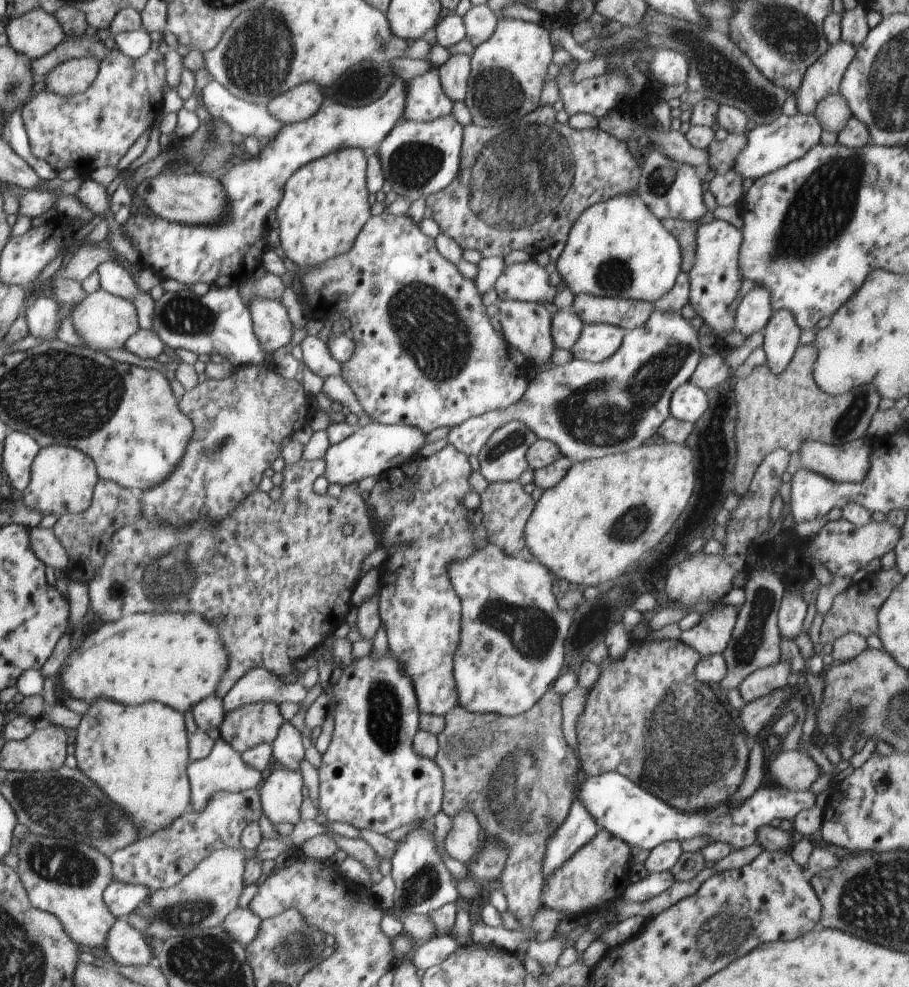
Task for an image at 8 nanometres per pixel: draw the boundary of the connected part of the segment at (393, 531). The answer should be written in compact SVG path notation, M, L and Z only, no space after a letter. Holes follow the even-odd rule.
M448 443L436 454L423 457L412 457L401 463L400 466L390 468L386 472L378 475L378 482L376 486L369 491L368 500L366 503L366 510L368 510L368 518L370 519L370 528L373 535L377 537L378 544L384 550L388 550L388 558L381 561L381 576L379 579L378 590L378 612L382 621L382 626L386 630L386 636L388 639L389 653L398 660L398 664L402 667L402 674L408 674L410 676L410 682L414 684L414 694L416 694L416 700L418 700L418 708L421 714L438 715L445 717L454 707L459 706L458 703L458 688L456 688L456 680L454 680L454 655L458 646L460 646L460 631L461 631L461 600L448 576L448 570L450 570L450 562L454 560L466 560L470 558L471 554L474 554L476 548L476 540L478 539L475 531L475 526L470 526L470 520L468 520L468 509L464 507L463 499L471 492L470 473L473 471L470 467L466 454L462 454L461 450L456 450L454 446ZM372 522L378 522L380 528L374 530L376 526Z

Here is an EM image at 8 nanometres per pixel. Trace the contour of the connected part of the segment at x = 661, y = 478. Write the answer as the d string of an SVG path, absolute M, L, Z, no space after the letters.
M653 441L646 442L636 448L636 450L629 450L628 452L621 452L613 455L606 455L602 458L585 460L582 462L573 463L564 475L564 478L556 486L546 489L541 498L537 501L528 522L524 528L524 540L529 551L533 554L542 566L545 566L552 574L558 576L562 580L566 580L569 584L574 586L597 586L604 588L608 584L616 581L616 578L622 576L646 554L650 552L662 538L664 534L670 530L670 526L676 522L678 512L684 510L684 506L688 504L690 496L694 490L694 463L692 462L692 452L686 445L662 442L656 444Z

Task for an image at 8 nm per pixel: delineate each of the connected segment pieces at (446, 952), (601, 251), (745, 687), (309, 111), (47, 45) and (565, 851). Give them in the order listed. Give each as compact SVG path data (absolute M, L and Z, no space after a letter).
M452 935L431 938L426 944L417 947L414 956L410 958L416 968L426 970L442 964L448 956L456 952L458 944Z
M628 192L614 196L587 208L569 230L565 248L556 261L556 270L561 275L561 289L568 288L574 294L616 297L655 303L670 292L682 271L682 251L678 239L662 226L662 221L648 210L640 194Z
M778 662L776 666L759 668L744 678L739 691L745 703L762 698L774 690L786 688L792 682L790 662Z
M304 82L280 96L270 100L266 106L268 112L282 122L289 125L306 120L318 112L324 102L324 91L314 82Z
M34 9L5 21L8 44L31 60L52 53L64 38L61 23L53 14Z
M576 796L571 804L569 813L562 826L554 830L546 844L544 862L542 862L542 874L544 874L544 886L548 884L550 876L564 866L582 846L586 846L599 831L593 814L590 814L582 802L578 802Z

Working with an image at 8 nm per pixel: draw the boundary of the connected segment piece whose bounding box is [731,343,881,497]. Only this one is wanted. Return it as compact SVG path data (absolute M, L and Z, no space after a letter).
M812 343L800 344L782 374L774 374L765 363L757 366L748 377L738 379L734 387L738 409L734 444L738 448L738 458L731 486L739 497L746 494L760 463L775 450L782 448L790 454L798 454L806 440L840 446L867 438L866 430L872 416L879 410L880 394L870 384L844 394L826 393L817 386L813 377L816 355L817 350Z

